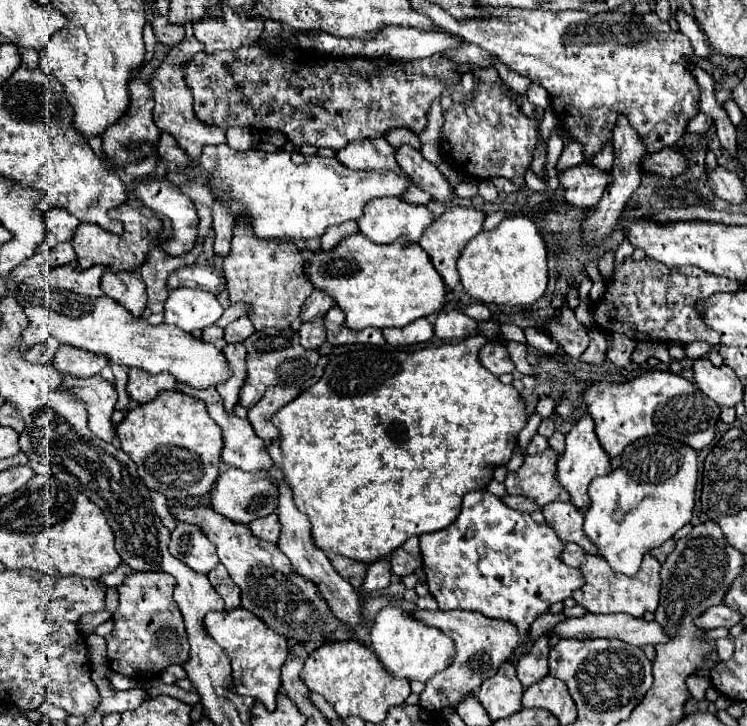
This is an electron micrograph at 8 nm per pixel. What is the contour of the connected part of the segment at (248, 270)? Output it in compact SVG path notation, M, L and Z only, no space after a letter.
M241 219L235 223L229 255L223 257L223 273L227 279L227 293L231 303L251 303L253 313L249 315L257 331L267 327L285 329L299 317L305 299L311 295L313 285L305 275L305 257L299 247L291 241L275 243L269 239L255 237L251 223Z

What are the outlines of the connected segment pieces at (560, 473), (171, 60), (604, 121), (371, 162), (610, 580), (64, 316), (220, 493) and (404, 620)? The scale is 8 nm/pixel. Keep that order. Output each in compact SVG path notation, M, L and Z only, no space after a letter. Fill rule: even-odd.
M583 415L573 429L567 433L567 447L565 453L559 457L557 463L557 479L559 483L569 491L571 495L571 503L577 505L579 509L585 509L585 505L589 507L589 493L587 487L591 483L593 477L597 475L607 475L611 471L611 459L605 453L605 449L599 445L599 439L595 435L595 421L591 415Z
M195 37L185 39L179 47L171 49L167 53L167 59L163 59L163 63L155 69L153 75L153 89L155 89L155 109L153 109L153 117L155 117L155 125L169 133L175 143L197 163L201 157L201 149L203 145L215 145L215 143L225 143L225 131L215 127L215 125L207 125L203 121L197 119L195 111L193 111L193 93L191 87L185 81L185 67L189 65L189 61L193 59L193 55L197 55L199 51L205 51L203 43L199 43Z
M487 7L491 19L469 19L459 21L451 15L441 15L437 27L449 33L461 35L465 41L479 45L487 53L501 59L509 69L539 83L551 97L551 107L559 119L559 127L567 137L583 145L585 161L593 159L605 143L613 141L613 127L619 115L629 119L629 125L639 133L647 153L657 153L663 147L675 145L687 131L689 119L699 113L701 87L687 69L687 63L703 67L715 81L715 91L721 87L727 75L721 67L715 67L709 59L701 59L693 53L691 41L661 21L655 11L647 15L625 15L621 11L607 11L599 15L587 15L583 11L523 11L505 7Z
M385 137L361 139L361 141L355 141L355 143L349 143L343 151L337 151L335 159L337 159L339 163L343 163L345 167L353 169L353 171L361 171L361 169L365 169L365 171L369 171L369 169L393 169L393 171L397 171L399 175L403 175L403 173L399 171L399 165L395 163L395 149L387 143Z
M567 543L563 551L563 561L573 567L581 567L585 575L585 585L573 593L573 599L577 605L585 607L589 613L629 613L633 617L643 617L645 611L655 611L659 605L659 587L661 587L661 563L651 557L649 553L643 557L641 571L635 577L627 577L623 573L617 573L609 567L609 563L603 557L589 555L575 543Z
M35 275L23 281L27 293L19 293L19 305L23 307L31 327L23 333L23 341L33 347L47 339L47 335L57 337L61 343L75 345L93 353L107 355L113 363L125 367L139 367L147 373L171 373L179 383L193 389L207 389L211 385L225 383L231 377L231 367L225 355L211 343L195 339L191 333L181 331L175 325L149 325L143 317L133 319L133 315L115 303L111 297L83 297L83 295L59 295L51 293L45 275ZM67 301L67 305L63 305Z
M229 467L225 473L219 475L211 489L211 507L227 519L233 519L235 523L251 523L253 519L275 511L275 487L271 487L271 483L263 479L263 475L251 475Z
M383 607L371 627L371 641L373 651L377 653L379 661L387 667L389 673L397 675L399 679L405 677L409 681L427 681L435 673L447 669L455 657L455 643L443 631L433 625L427 625L413 617L409 611L401 607Z

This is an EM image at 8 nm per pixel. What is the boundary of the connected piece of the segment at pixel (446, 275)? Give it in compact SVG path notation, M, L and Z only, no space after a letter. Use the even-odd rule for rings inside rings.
M453 205L441 217L437 217L431 223L431 227L427 227L427 231L423 233L423 237L419 239L419 245L429 253L435 269L439 271L439 275L443 277L445 285L451 291L461 289L459 271L457 271L457 259L459 259L463 247L467 245L467 241L471 237L475 237L483 229L483 221L485 221L485 213L483 211L479 211L475 207L459 207L459 205Z

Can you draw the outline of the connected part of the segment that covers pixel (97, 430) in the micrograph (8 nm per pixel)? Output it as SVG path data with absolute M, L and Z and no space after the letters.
M63 375L63 389L85 403L91 431L103 441L113 441L115 433L113 433L111 413L117 401L115 387L107 383L101 375L87 379Z

